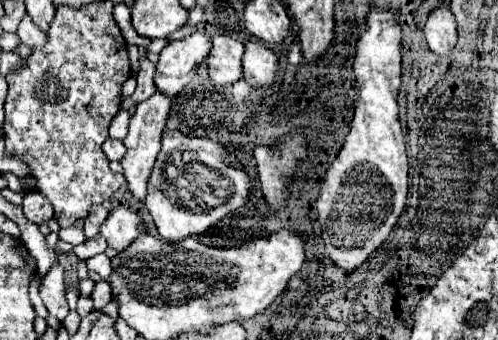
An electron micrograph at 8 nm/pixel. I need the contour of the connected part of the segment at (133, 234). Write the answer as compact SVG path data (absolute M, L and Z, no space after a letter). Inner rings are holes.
M128 208L112 210L106 224L102 224L100 228L100 234L108 240L108 246L118 252L126 250L144 232L146 232L144 220Z

